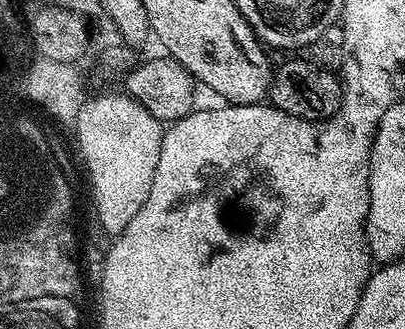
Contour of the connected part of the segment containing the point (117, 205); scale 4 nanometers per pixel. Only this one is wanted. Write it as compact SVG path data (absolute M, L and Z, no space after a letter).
M125 92L102 94L82 111L82 146L85 146L86 158L89 158L90 170L93 170L98 210L101 210L102 222L110 230L118 230L142 204L146 193L153 191L152 178L156 176L156 164L160 160L163 133L163 123L154 118L152 112L148 112L148 108L144 108Z

